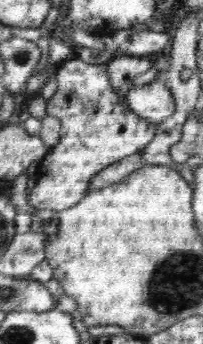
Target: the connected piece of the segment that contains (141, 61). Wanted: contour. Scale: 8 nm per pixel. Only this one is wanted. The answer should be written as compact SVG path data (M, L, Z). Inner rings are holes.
M114 55L107 59L107 74L113 89L124 87L131 78L147 72L151 68L151 60L131 55Z

